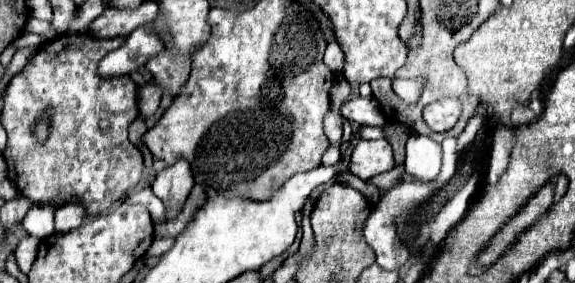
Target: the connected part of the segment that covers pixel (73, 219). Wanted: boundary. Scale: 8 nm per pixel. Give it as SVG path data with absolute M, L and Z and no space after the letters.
M69 203L67 207L55 211L55 231L57 233L67 233L79 227L83 221L85 221L83 207L79 207L77 203Z

